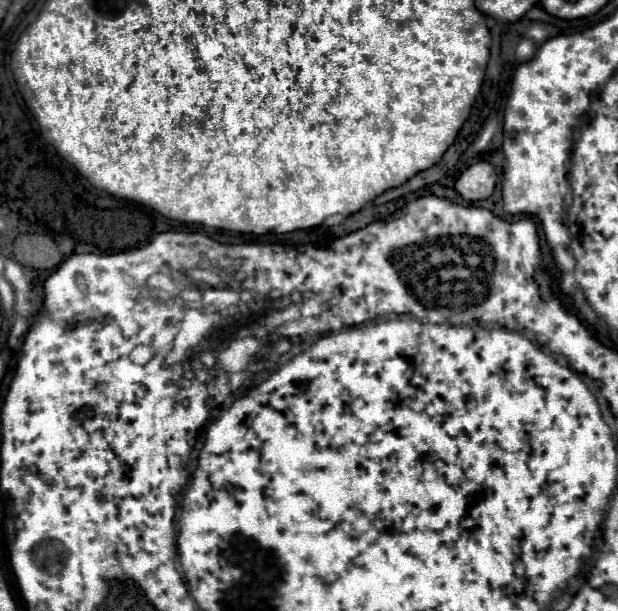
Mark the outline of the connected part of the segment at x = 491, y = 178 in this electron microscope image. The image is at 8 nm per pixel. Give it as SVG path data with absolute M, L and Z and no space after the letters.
M479 161L461 173L461 177L455 183L455 189L467 201L481 201L493 193L495 183L497 183L495 167L489 161Z

